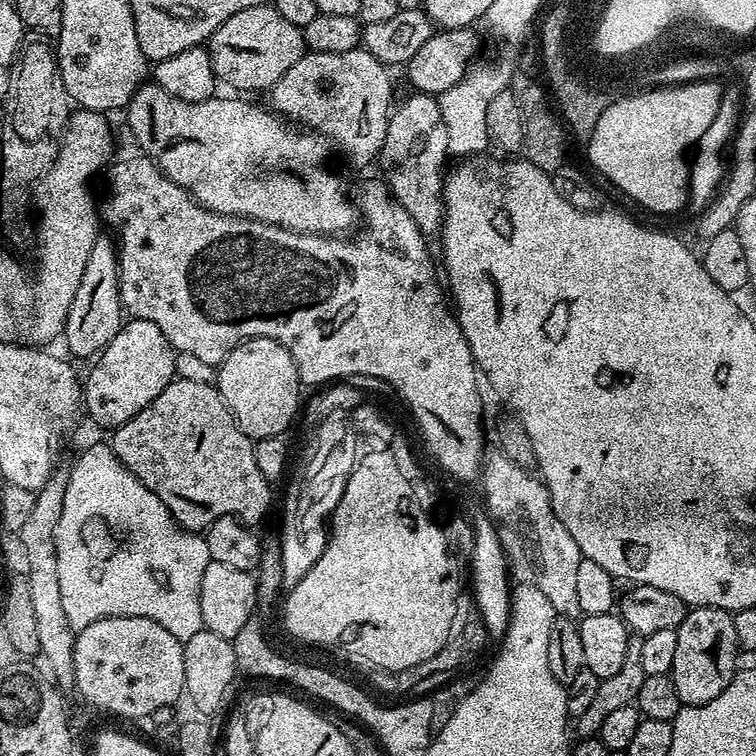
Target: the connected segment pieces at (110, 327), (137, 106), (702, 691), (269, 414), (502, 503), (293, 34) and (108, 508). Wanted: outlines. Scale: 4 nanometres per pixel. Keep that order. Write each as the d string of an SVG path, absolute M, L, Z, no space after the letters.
M97 235L94 246L90 246L90 258L86 258L86 270L82 270L82 282L78 282L74 302L70 302L70 314L64 323L63 343L68 343L69 350L76 356L99 356L126 320L120 302L120 257L113 237L108 236Z
M144 82L140 85L137 91L133 94L133 96L129 99L128 105L126 107L126 113L128 113L128 128L132 131L132 136L136 139L136 144L141 153L145 156L149 156L152 160L156 161L159 164L160 169L170 177L174 183L178 186L182 186L191 196L194 197L195 200L198 201L199 204L203 205L204 208L211 209L212 212L218 212L220 214L226 214L227 216L245 216L246 218L250 218L251 220L261 220L262 222L266 222L267 224L277 224L279 228L289 228L290 230L294 230L295 232L318 232L321 236L331 236L333 234L348 234L353 231L357 227L358 224L358 208L354 203L353 197L352 200L348 197L348 188L344 185L344 180L339 176L336 172L331 172L328 169L328 164L324 161L324 148L319 144L317 137L313 135L311 131L301 130L295 123L289 122L285 117L279 114L273 114L267 107L259 108L256 104L247 104L247 99L244 98L236 98L240 100L219 100L219 98L213 98L211 100L203 100L202 102L186 102L182 98L174 98L174 94L169 94L167 90L162 90L162 86L158 86L154 82Z
M689 607L686 618L676 627L678 643L670 675L681 705L705 704L710 698L718 698L736 675L738 645L732 618L733 613L721 608Z
M254 338L234 346L218 365L216 389L232 411L236 424L255 442L271 436L284 436L300 408L302 385L294 358L277 340Z
M499 450L493 452L493 456L491 453L482 465L478 484L484 487L485 501L483 503L496 526L498 538L501 539L511 579L516 584L529 584L534 586L534 590L539 590L545 596L546 602L552 604L552 609L557 616L565 616L567 620L576 620L581 615L576 584L578 562L582 559L578 550L578 542L570 538L570 530L566 530L566 526L562 526L562 518L554 514L548 487L544 485L539 475L510 462L510 458L506 458L503 452Z
M268 2L250 6L250 10L238 10L238 14L226 18L226 22L222 22L222 26L218 26L216 33L207 40L206 47L217 81L221 85L229 84L237 88L240 94L258 92L262 88L271 90L274 82L278 82L278 78L282 78L282 74L286 74L286 70L290 70L290 66L294 66L294 62L298 62L298 58L302 58L306 51L302 29L286 22L286 18L282 18L282 14L278 14L275 6Z
M111 443L92 444L76 460L72 468L72 476L67 477L68 485L62 502L62 514L58 518L56 527L56 553L58 554L58 587L62 589L62 606L66 609L66 619L70 626L77 630L90 626L90 622L98 622L102 618L114 618L115 616L133 616L134 618L150 618L158 622L158 626L166 626L170 634L180 641L194 638L194 634L205 631L202 622L202 606L200 605L200 591L202 590L202 574L210 560L210 550L206 546L203 535L189 532L177 522L170 510L130 469L114 454Z

